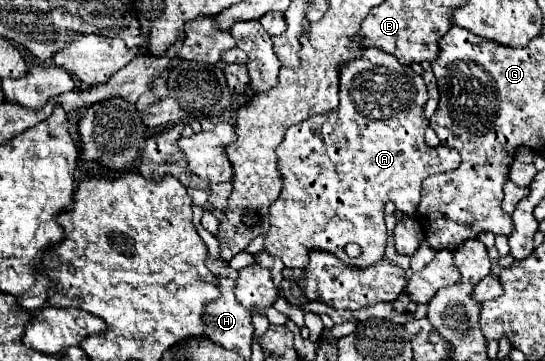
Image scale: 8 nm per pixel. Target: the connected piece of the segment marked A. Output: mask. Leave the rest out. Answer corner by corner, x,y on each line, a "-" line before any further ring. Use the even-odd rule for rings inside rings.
362,49
364,53
360,53
358,59
350,59
346,65
340,67
340,105
336,111
324,113
324,115
314,115
308,121
302,121
300,125
292,125
292,129
288,129
284,141
280,143
280,147
276,149
276,157
278,157
278,171
282,177
282,191
280,197
274,201
274,205
270,207
270,229
266,233
264,239
264,251
268,251
272,257
282,259
282,263
286,267
304,267
308,265
308,253
316,247
340,257
344,263
352,263
356,267
364,267
364,265
372,265
376,261
380,261
380,257
384,257
384,249
386,249
386,225
384,225
384,205
388,201
396,203
396,209
402,213
412,215
418,209
420,203
420,185
426,177
434,175
434,173
444,173
444,171
454,171
460,167
460,155
456,149
452,147
444,147
440,145
438,149
430,149
424,143
424,131
428,127
428,119
424,117
424,105
428,101
428,91
426,85
422,81
422,77
418,73
412,71
412,67
408,65
400,65
392,55
382,53
380,49
-
348,243
358,243
362,247
362,255
356,259
350,259
344,251
344,247

